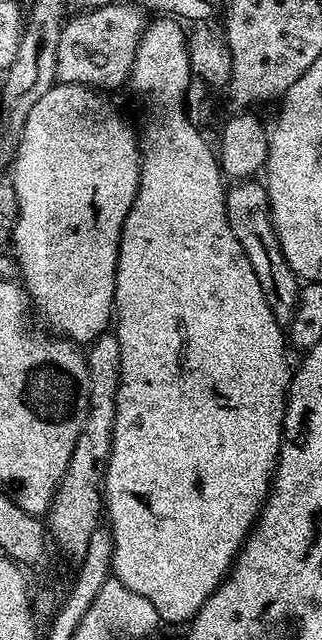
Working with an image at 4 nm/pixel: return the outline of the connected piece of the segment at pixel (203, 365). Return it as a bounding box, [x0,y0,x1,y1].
[102,18,292,624]

